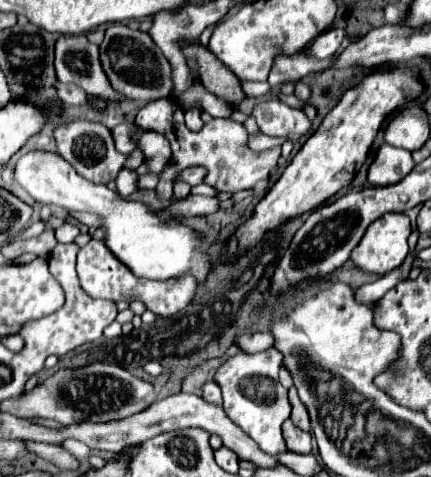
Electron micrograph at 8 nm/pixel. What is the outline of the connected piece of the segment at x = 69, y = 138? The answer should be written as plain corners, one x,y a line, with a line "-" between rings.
73,121
73,123
57,127
55,129
55,139
57,139
57,153
61,157
65,157
65,161
69,161
79,175
87,177
93,183
115,181
117,173
125,167
127,155
117,153
113,133
103,123

